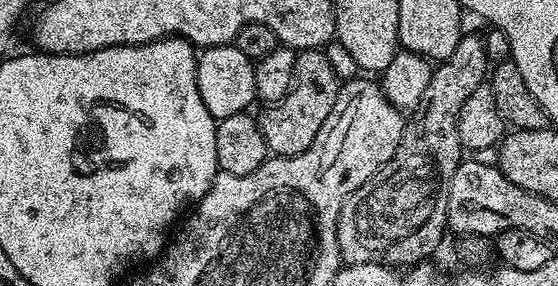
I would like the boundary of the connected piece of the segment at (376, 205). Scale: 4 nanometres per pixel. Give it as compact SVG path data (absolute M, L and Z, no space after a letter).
M465 32L458 47L446 60L433 68L430 87L422 102L424 114L416 121L416 126L405 128L404 137L396 149L396 154L358 191L346 199L338 217L338 247L341 258L349 265L370 265L383 263L389 267L411 267L427 262L448 229L448 196L450 179L462 160L462 146L458 139L458 114L462 103L474 95L479 85L485 84L490 73L490 62L486 55L483 36Z

